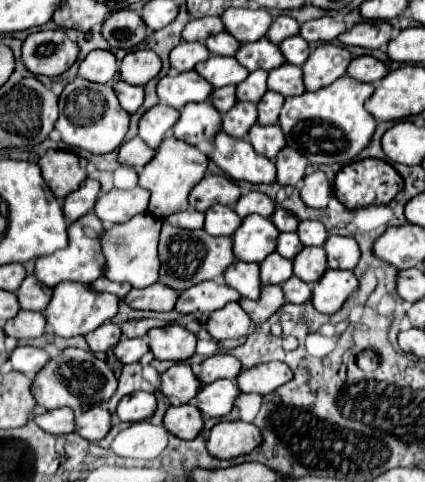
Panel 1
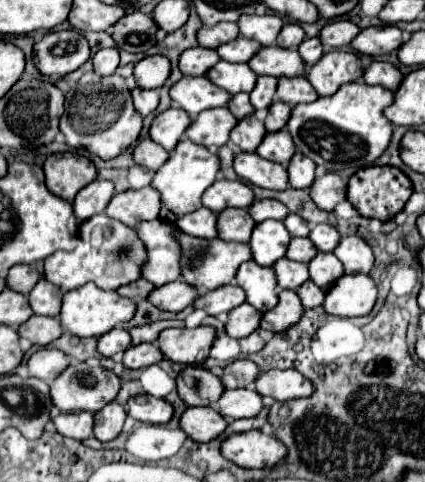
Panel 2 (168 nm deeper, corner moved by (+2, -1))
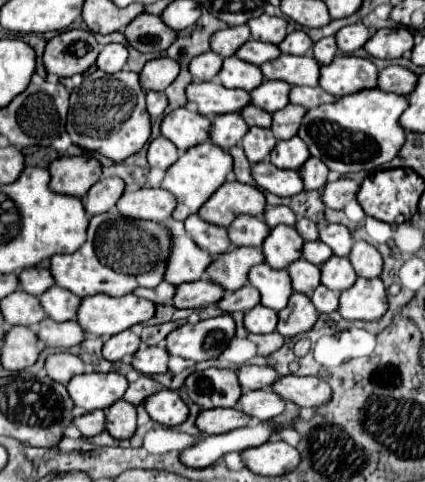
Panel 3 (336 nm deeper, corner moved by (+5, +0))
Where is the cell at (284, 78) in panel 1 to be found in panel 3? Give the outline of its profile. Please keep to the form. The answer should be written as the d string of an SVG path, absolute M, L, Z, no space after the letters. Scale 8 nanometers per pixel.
M291 87L289 101L295 105L301 105L305 109L313 109L317 105L335 101L335 97L325 93L321 87Z

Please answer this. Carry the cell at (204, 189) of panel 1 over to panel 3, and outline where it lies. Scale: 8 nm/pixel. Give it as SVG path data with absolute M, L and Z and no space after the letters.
M227 181L199 209L199 217L215 225L229 227L229 223L239 213L261 215L263 209L265 209L265 197L257 187L239 181Z

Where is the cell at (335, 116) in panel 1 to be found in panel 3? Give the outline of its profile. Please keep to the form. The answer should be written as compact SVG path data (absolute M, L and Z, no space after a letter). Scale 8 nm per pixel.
M365 89L365 91L357 91L353 95L343 95L333 103L309 109L305 113L305 119L301 121L299 127L299 137L305 141L305 145L309 147L309 153L317 159L321 159L331 171L337 171L341 175L347 173L357 173L357 171L365 171L365 173L375 173L379 171L379 167L387 161L391 161L399 147L405 141L405 129L399 125L399 115L407 109L407 99L403 95L397 93L387 93L381 89Z

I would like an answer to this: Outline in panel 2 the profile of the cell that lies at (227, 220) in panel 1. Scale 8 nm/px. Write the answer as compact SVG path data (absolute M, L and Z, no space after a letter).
M226 208L224 212L218 214L218 224L220 224L220 238L228 242L250 242L252 230L256 222L246 210L240 208Z

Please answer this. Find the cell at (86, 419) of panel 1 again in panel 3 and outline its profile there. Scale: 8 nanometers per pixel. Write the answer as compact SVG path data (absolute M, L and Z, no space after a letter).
M117 401L105 411L105 431L115 439L129 439L137 427L137 409L127 401Z

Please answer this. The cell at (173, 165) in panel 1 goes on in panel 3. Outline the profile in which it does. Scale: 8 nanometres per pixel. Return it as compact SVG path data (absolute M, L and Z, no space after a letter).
M199 143L197 147L187 149L167 171L165 177L161 181L161 187L169 193L175 195L177 199L177 207L173 211L173 219L183 221L189 215L197 213L201 209L201 205L227 181L227 175L233 169L233 159L229 155L229 151L223 151L221 147L213 145L213 143Z

